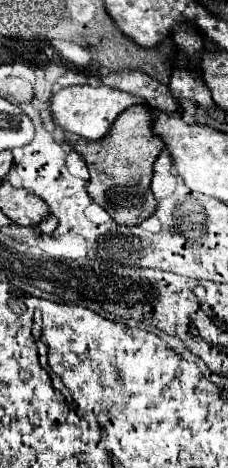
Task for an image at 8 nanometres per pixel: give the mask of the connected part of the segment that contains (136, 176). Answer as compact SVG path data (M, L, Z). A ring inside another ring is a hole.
M136 105L122 111L114 121L110 133L100 141L88 141L84 137L66 133L70 147L74 151L78 147L78 153L86 159L90 171L88 195L120 225L138 225L156 211L156 199L150 191L150 181L152 165L164 149L164 143L158 139L158 135L154 135L152 123L152 111L146 105Z

